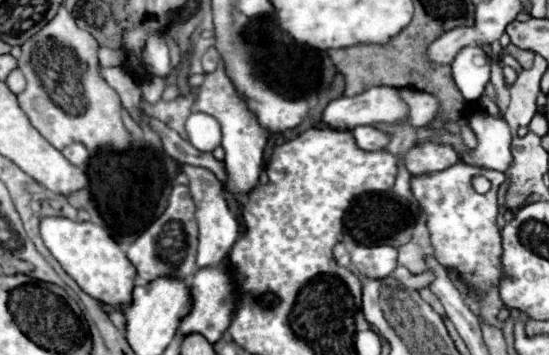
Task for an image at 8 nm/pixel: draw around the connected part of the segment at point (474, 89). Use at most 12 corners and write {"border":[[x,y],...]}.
{"border":[[466,46],[452,62],[452,78],[468,102],[490,80],[490,56]]}

